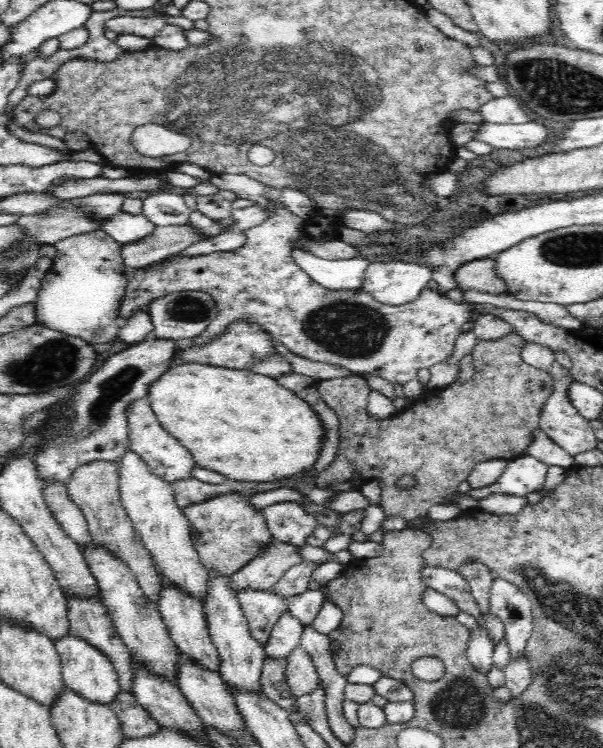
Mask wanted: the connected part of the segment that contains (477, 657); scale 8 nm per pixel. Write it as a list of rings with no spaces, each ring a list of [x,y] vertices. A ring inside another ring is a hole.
[[[459,611],[455,617],[458,622],[470,629],[470,642],[468,642],[467,648],[469,661],[480,674],[487,677],[493,664],[492,654],[495,644],[489,637],[486,626],[482,628],[483,624],[478,624],[478,620],[467,612]]]

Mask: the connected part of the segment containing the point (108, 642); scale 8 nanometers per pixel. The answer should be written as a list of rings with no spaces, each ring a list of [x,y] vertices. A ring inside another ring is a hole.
[[[65,592],[64,596],[66,596],[66,603],[68,603],[69,632],[74,636],[79,636],[82,640],[85,640],[88,644],[91,644],[94,648],[103,652],[118,673],[121,690],[130,693],[130,690],[132,690],[132,680],[134,680],[133,654],[124,644],[119,633],[116,632],[116,627],[111,616],[108,614],[107,608],[103,605],[102,599],[97,600],[94,596],[94,598],[80,600],[79,598],[75,598],[75,596],[71,596],[71,594],[65,594]]]

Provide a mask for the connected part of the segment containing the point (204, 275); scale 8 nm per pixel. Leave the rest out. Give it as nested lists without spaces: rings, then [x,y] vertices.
[[[210,174],[210,182],[217,186],[219,190],[230,190],[230,192],[235,192],[235,194],[239,198],[247,198],[248,200],[252,200],[256,206],[260,208],[265,208],[266,210],[273,210],[271,215],[268,215],[268,218],[258,226],[253,226],[249,228],[248,231],[245,232],[245,236],[247,237],[247,242],[241,248],[237,250],[232,250],[229,252],[214,252],[213,254],[208,255],[200,255],[200,256],[182,256],[182,254],[169,256],[168,259],[162,260],[161,262],[149,265],[145,268],[127,268],[123,270],[124,277],[126,277],[126,281],[128,284],[125,288],[124,296],[121,298],[120,308],[118,310],[118,317],[123,319],[128,319],[132,317],[132,314],[136,312],[136,310],[140,310],[142,308],[147,308],[154,300],[158,300],[162,296],[167,296],[172,294],[173,292],[182,292],[182,291],[200,291],[207,292],[209,296],[213,297],[213,300],[216,302],[217,310],[219,311],[218,317],[208,326],[204,332],[201,332],[196,338],[193,338],[189,343],[191,346],[200,346],[200,344],[206,344],[208,340],[212,340],[214,336],[222,336],[226,330],[228,330],[228,326],[232,323],[236,323],[238,320],[240,321],[248,321],[248,323],[256,323],[261,326],[274,340],[282,342],[289,350],[299,356],[303,356],[304,358],[308,358],[308,360],[315,360],[316,362],[326,362],[326,364],[334,364],[338,366],[343,366],[348,369],[348,371],[352,372],[352,375],[358,376],[378,376],[379,378],[384,378],[388,380],[393,386],[396,384],[400,384],[404,386],[407,382],[416,379],[418,370],[420,369],[430,369],[434,364],[447,359],[454,350],[455,340],[460,336],[460,332],[463,326],[470,320],[472,314],[475,311],[475,304],[472,302],[467,302],[464,300],[463,302],[454,302],[454,300],[448,300],[448,297],[451,296],[451,293],[444,292],[443,290],[433,290],[430,288],[424,289],[419,298],[416,298],[413,302],[402,304],[401,306],[391,306],[388,304],[382,304],[378,300],[375,300],[370,294],[364,292],[363,290],[358,290],[358,292],[354,292],[353,290],[328,290],[312,281],[312,278],[298,266],[298,264],[293,260],[292,250],[293,246],[291,246],[291,242],[295,240],[295,238],[299,238],[304,235],[304,227],[305,221],[302,217],[292,213],[282,201],[280,201],[280,195],[278,195],[278,189],[266,186],[253,178],[250,178],[246,175],[241,174]]]

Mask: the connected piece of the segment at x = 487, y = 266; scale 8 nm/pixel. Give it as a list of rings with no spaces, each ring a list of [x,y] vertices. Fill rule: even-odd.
[[[494,257],[474,260],[462,264],[454,272],[460,290],[474,290],[481,293],[507,293],[505,281],[496,273],[497,260]]]

